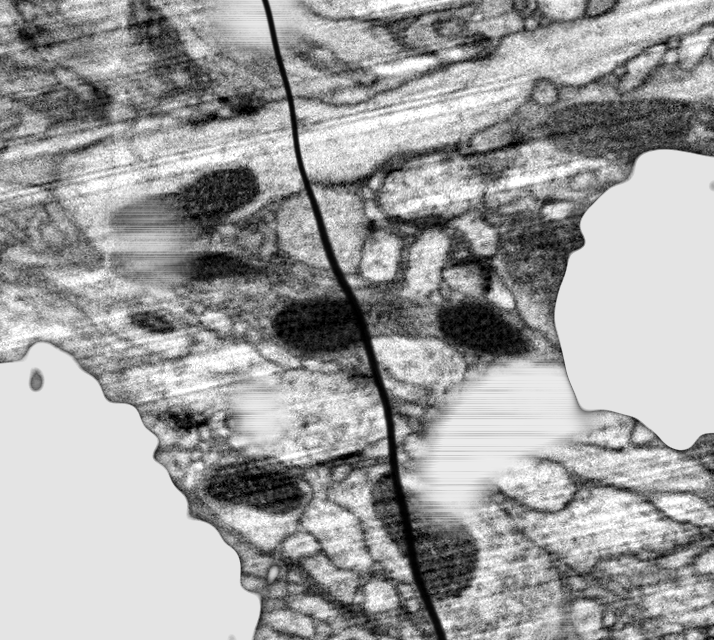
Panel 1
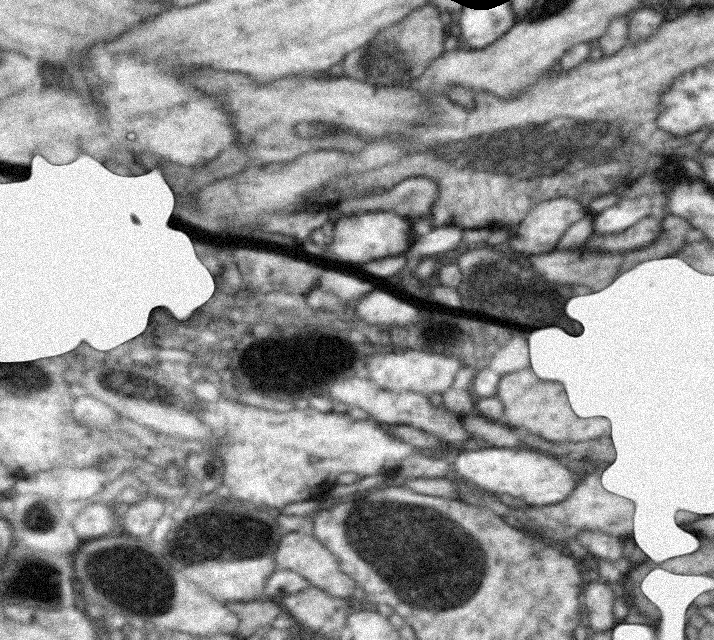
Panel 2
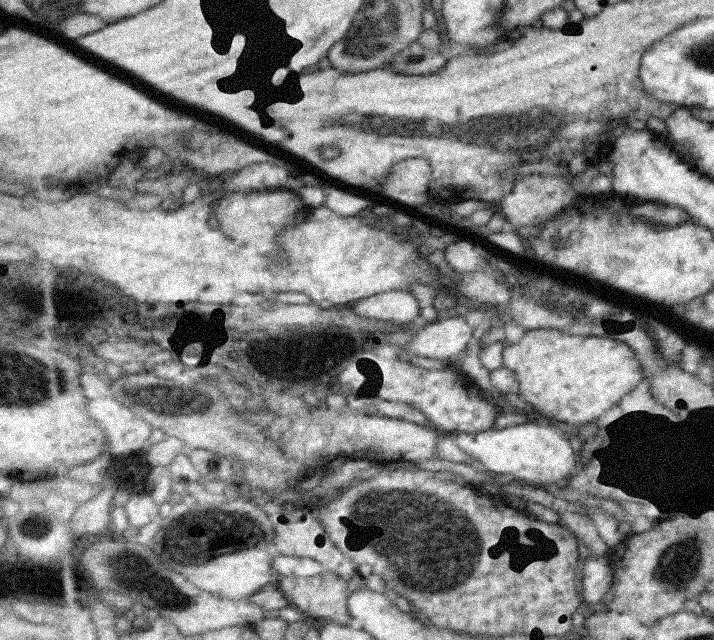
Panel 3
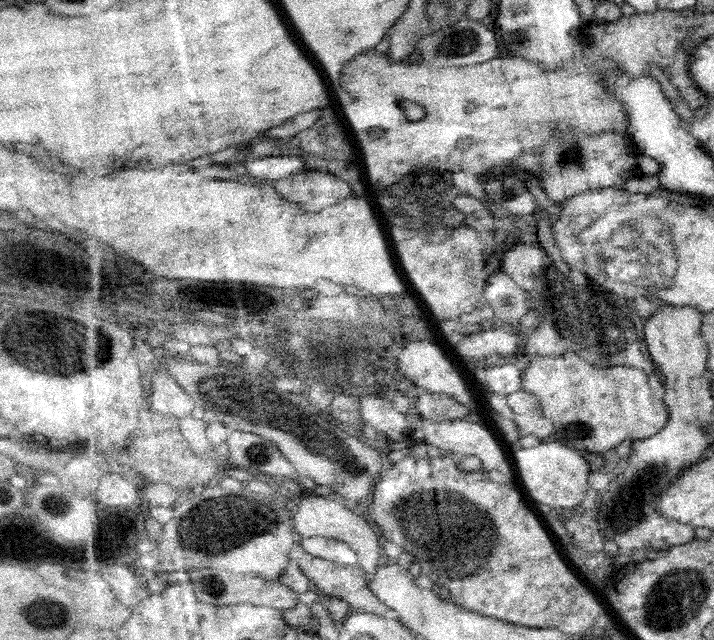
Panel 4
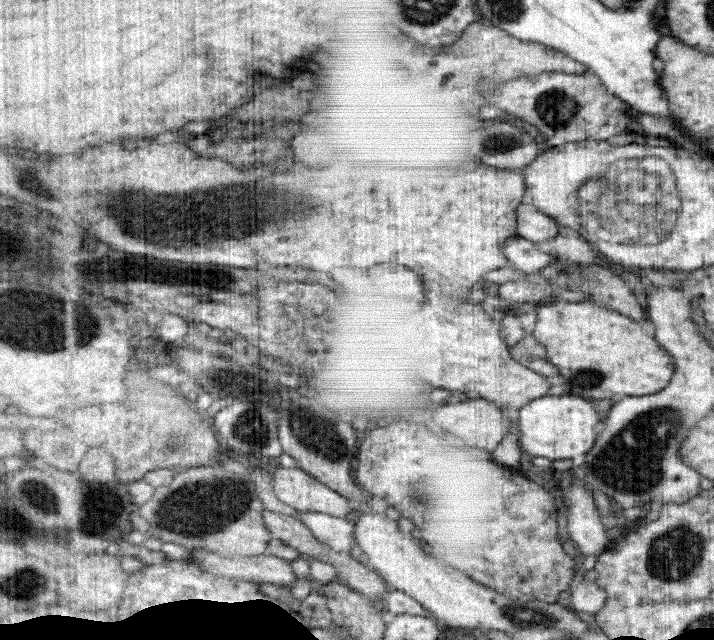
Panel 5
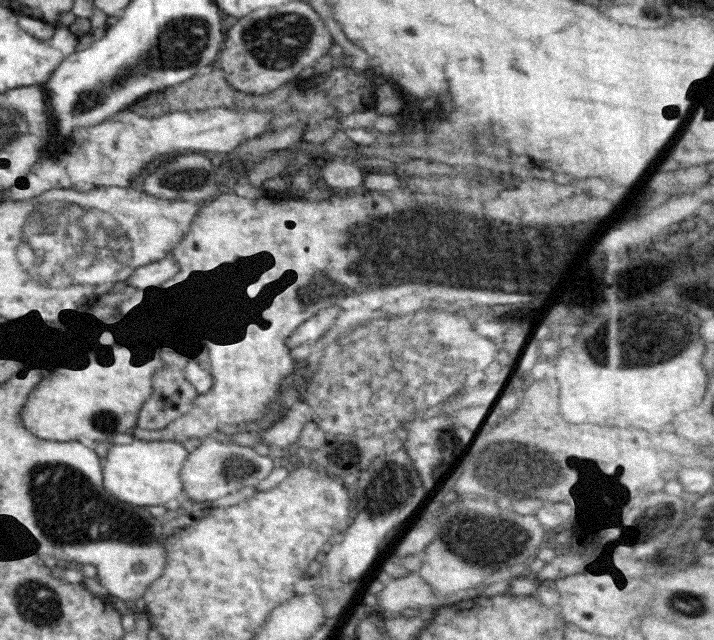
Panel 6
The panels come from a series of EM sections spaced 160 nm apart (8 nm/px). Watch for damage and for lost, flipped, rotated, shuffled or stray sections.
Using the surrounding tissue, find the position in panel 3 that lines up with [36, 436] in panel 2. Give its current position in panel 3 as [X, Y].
[33, 436]

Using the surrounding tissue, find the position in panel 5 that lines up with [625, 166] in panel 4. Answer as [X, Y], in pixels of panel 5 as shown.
[613, 120]

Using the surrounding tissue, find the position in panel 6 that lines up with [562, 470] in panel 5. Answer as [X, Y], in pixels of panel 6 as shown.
[147, 515]

